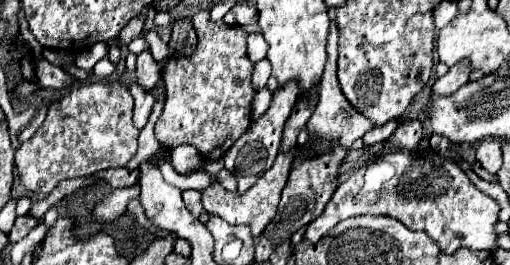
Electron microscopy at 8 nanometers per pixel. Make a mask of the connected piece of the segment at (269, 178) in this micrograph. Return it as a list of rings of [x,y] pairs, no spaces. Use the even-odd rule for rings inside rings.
[[[291,148],[289,152],[279,152],[277,154],[277,160],[275,164],[271,166],[271,170],[267,170],[247,192],[243,194],[233,194],[233,192],[227,192],[217,180],[215,176],[211,176],[211,186],[207,190],[203,190],[203,206],[207,212],[211,212],[213,216],[219,216],[223,218],[225,222],[229,224],[247,224],[253,232],[253,236],[261,236],[267,228],[267,224],[273,222],[275,214],[277,214],[277,204],[279,204],[279,198],[281,198],[281,190],[285,188],[287,184],[287,178],[289,178],[289,170],[291,170],[291,162],[295,158],[295,150],[297,148]]]

